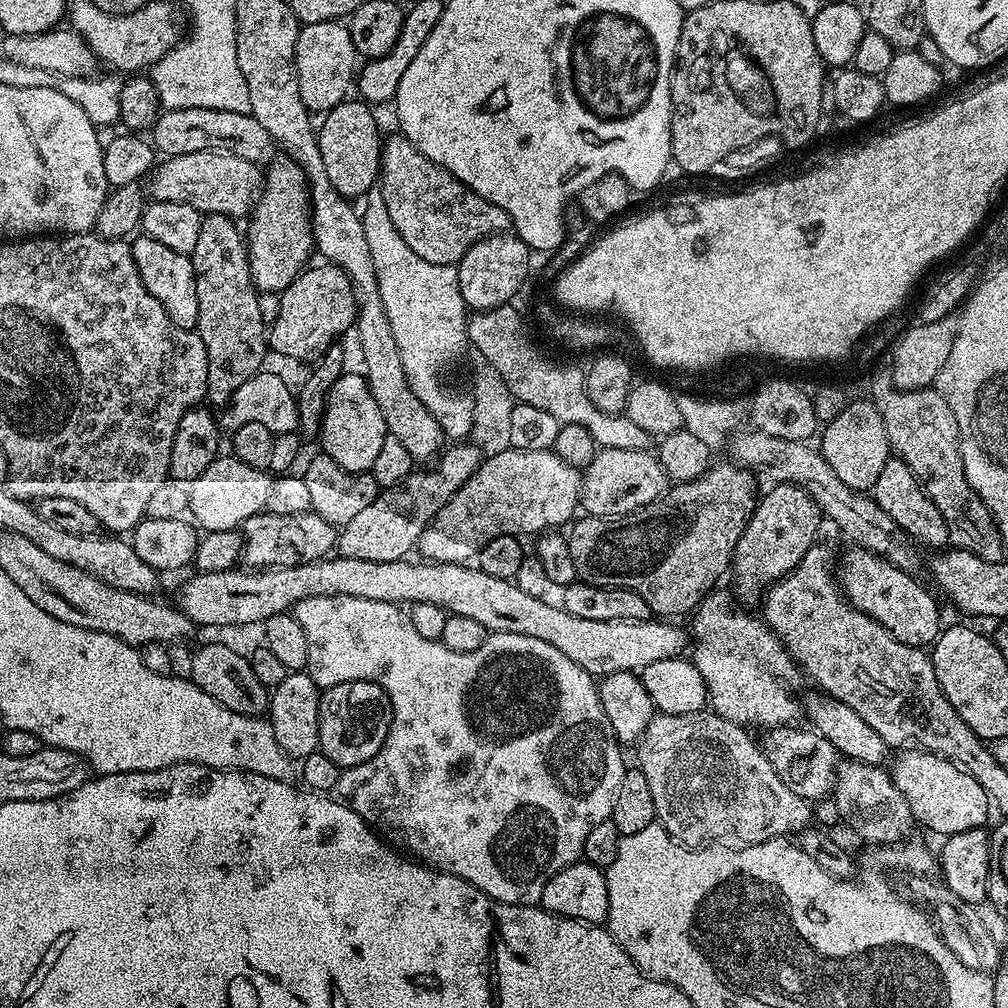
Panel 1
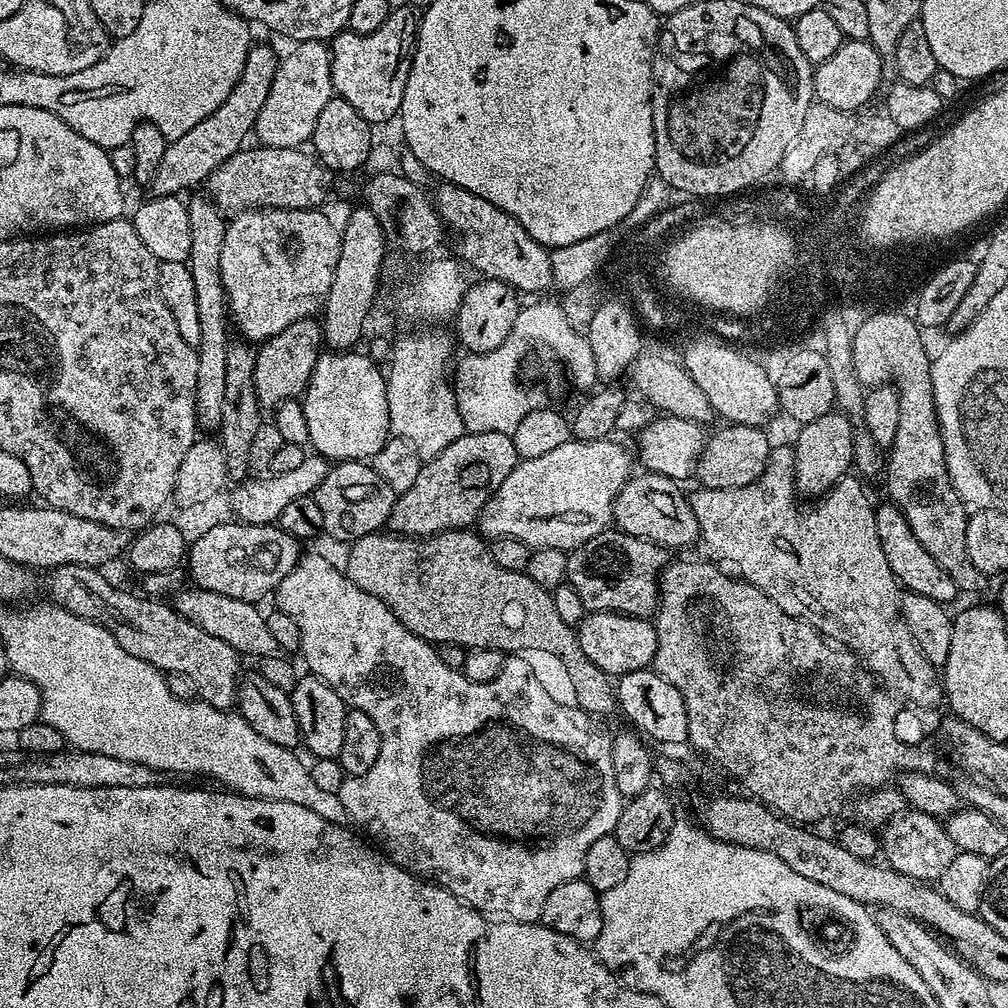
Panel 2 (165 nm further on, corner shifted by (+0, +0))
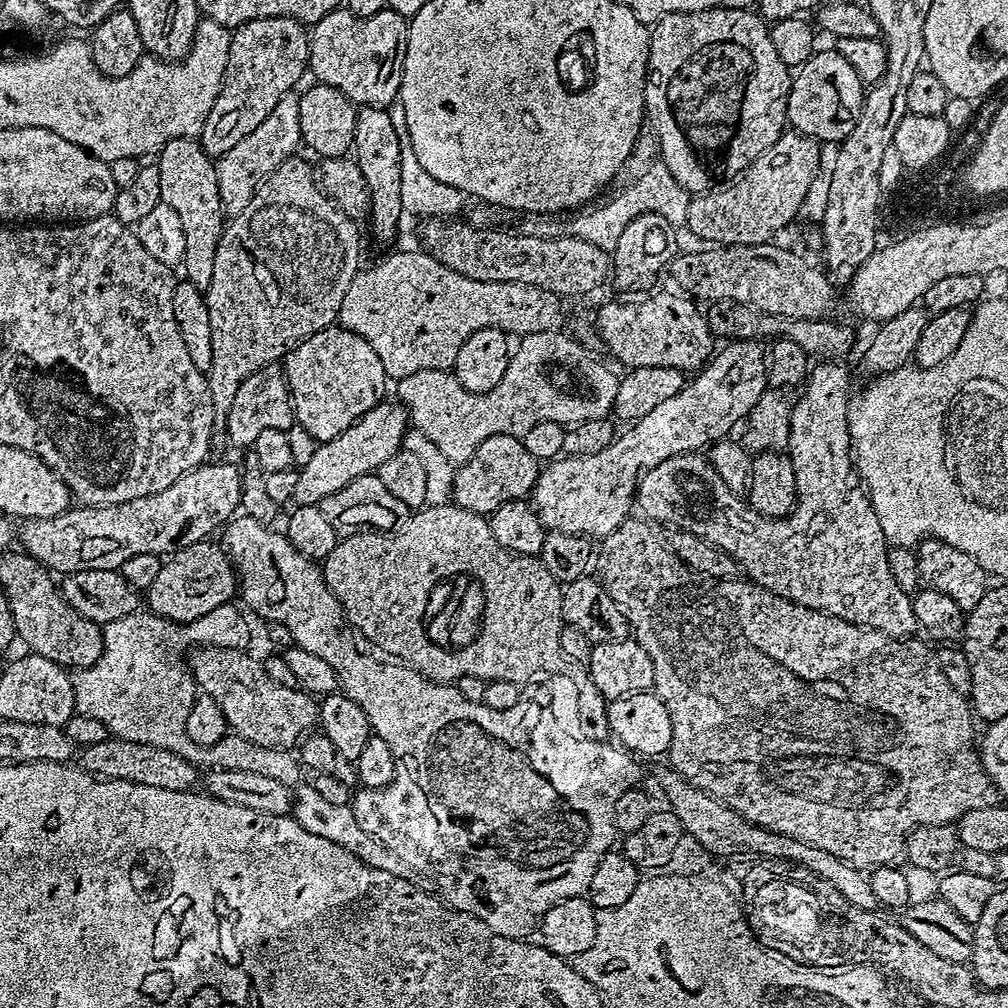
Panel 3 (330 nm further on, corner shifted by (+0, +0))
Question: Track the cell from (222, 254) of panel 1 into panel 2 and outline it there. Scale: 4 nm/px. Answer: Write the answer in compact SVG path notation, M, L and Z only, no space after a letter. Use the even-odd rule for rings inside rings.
M229 343L226 354L226 394L222 398L222 422L218 429L218 443L225 454L228 475L236 482L245 479L247 472L244 471L249 471L250 445L262 422L262 405L254 390L256 354L251 343L239 343Z

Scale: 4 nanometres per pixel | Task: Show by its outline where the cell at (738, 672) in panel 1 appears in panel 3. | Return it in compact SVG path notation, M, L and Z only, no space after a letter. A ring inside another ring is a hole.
M629 518L622 522L622 526L618 526L618 530L614 530L608 536L603 537L601 546L598 548L598 564L600 560L600 573L598 579L604 585L605 590L614 598L614 602L619 608L624 610L624 615L628 617L631 635L640 643L646 650L646 654L650 654L650 662L654 662L654 691L656 695L662 698L662 702L666 702L666 710L670 710L670 726L672 727L672 737L670 738L670 746L666 753L666 760L669 760L671 771L677 772L683 780L690 781L694 787L701 788L702 791L710 793L716 799L721 800L726 806L730 806L736 812L742 814L751 821L752 824L758 824L763 828L769 828L772 832L786 834L792 836L796 840L806 842L815 848L826 850L830 854L839 856L841 860L847 860L850 864L857 866L891 865L896 862L899 856L903 857L906 852L906 837L911 833L913 828L919 828L926 824L951 824L955 825L959 821L962 814L966 814L970 810L978 810L982 806L994 806L1001 803L1002 797L996 784L992 781L990 774L984 769L984 764L980 761L980 749L978 747L978 736L972 733L972 720L974 721L974 712L970 707L969 701L962 694L958 694L958 690L954 690L954 686L950 686L946 674L942 672L939 655L928 644L923 644L917 638L904 639L899 636L891 636L885 632L878 631L877 628L866 628L863 624L851 624L848 620L843 620L837 616L831 616L828 612L819 612L813 608L807 608L801 604L796 604L793 600L782 598L778 594L774 594L770 590L766 590L762 585L753 582L751 579L733 578L730 580L715 580L709 576L698 574L690 566L686 566L679 560L676 553L672 551L667 543L660 541L660 536L655 532L653 525L647 519ZM844 698L848 698L850 706L852 702L860 702L860 706L866 708L883 709L884 714L864 714L862 718L852 718L852 716L844 716Z

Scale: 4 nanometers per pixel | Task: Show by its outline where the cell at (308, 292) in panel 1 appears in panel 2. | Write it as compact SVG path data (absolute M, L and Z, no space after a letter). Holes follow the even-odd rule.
M319 319L299 320L255 349L254 390L265 409L275 409L288 400L303 397L308 379L322 351L322 324Z

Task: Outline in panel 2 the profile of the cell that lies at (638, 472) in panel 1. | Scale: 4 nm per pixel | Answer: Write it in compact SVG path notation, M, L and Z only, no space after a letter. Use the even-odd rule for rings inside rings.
M641 471L629 476L612 507L615 527L669 550L688 548L695 540L697 543L701 539L698 518L694 518L691 499L680 488L677 481L657 472Z

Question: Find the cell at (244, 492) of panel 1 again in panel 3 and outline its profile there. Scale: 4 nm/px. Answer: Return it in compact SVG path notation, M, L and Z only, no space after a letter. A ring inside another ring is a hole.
M399 402L375 404L369 412L362 414L354 426L342 430L338 438L330 438L317 443L310 460L299 465L298 483L294 485L292 500L297 505L314 504L319 506L322 498L330 498L342 486L354 482L354 478L371 476L386 458L401 451L405 434L410 429L410 417L404 405Z

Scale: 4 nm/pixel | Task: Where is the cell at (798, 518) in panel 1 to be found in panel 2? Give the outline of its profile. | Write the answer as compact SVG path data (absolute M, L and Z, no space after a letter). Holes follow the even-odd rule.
M840 410L822 414L822 418L814 418L814 422L803 425L796 436L794 451L796 453L796 490L804 492L811 498L819 498L849 475L853 467L854 438L857 433L847 415Z

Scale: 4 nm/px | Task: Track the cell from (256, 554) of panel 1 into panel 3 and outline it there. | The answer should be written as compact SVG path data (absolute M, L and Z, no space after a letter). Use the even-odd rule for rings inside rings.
M211 539L199 540L197 544L171 553L161 563L158 578L146 589L147 611L174 624L189 624L202 618L202 614L210 614L210 610L229 603L237 595L238 573L223 547L212 543Z

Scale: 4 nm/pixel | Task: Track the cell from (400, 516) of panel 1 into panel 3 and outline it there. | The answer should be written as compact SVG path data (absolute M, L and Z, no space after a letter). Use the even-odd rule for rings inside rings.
M498 434L486 438L466 463L454 473L451 499L460 508L480 515L491 513L506 501L527 497L540 474L540 462L526 449L518 436Z

